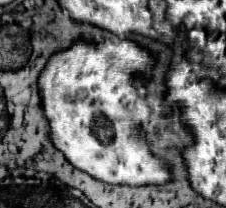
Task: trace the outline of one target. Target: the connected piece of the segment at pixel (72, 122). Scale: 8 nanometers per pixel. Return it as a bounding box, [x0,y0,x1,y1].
[39,39,171,187]

